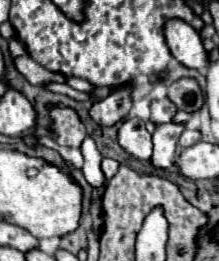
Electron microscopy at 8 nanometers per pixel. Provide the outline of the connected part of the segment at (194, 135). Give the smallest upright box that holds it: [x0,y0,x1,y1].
[179,130,201,148]

